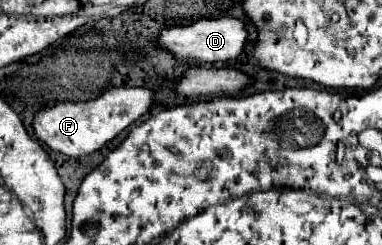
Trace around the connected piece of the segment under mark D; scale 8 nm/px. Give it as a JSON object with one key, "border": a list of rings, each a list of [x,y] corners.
{"border":[[[225,16],[217,20],[197,20],[195,24],[189,24],[189,26],[165,28],[159,36],[159,42],[161,46],[169,48],[171,52],[183,58],[197,58],[203,62],[229,62],[243,52],[245,44],[249,42],[249,32],[241,20]]]}

